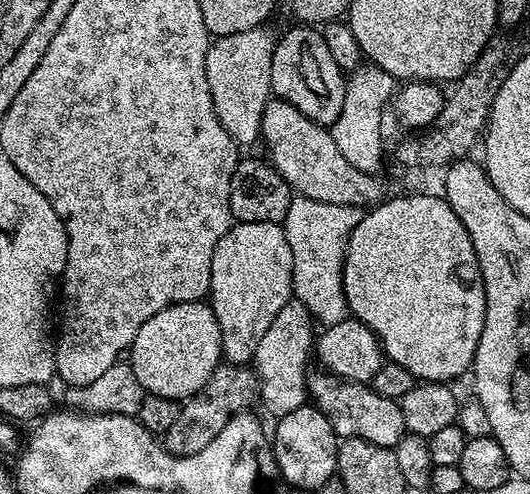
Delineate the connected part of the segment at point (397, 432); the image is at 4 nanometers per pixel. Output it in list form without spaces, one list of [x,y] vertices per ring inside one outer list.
[[[312,370],[308,374],[307,393],[313,406],[325,413],[329,425],[333,425],[340,440],[364,439],[373,445],[392,449],[403,440],[407,426],[396,400],[379,396],[368,384],[350,383],[348,379],[339,379],[326,370],[318,370]]]

